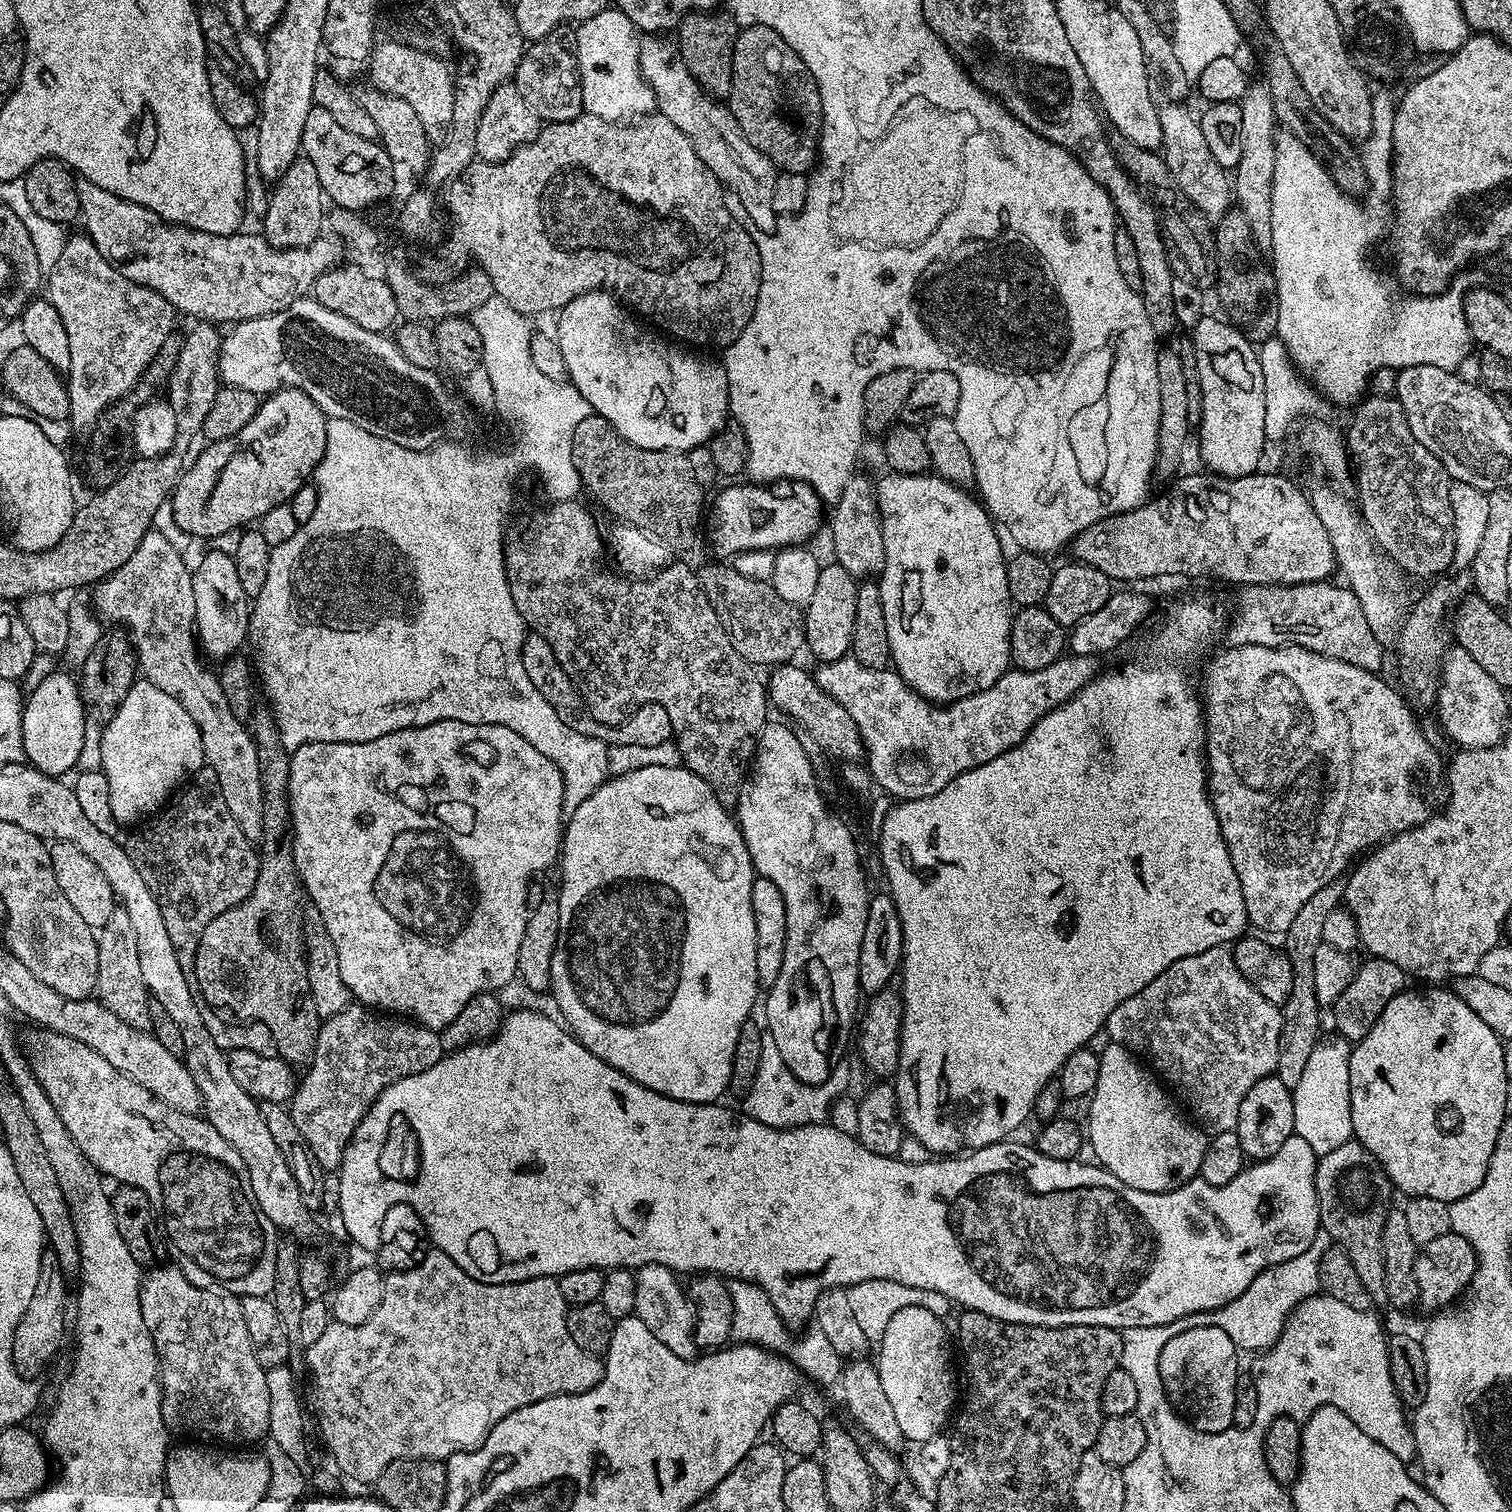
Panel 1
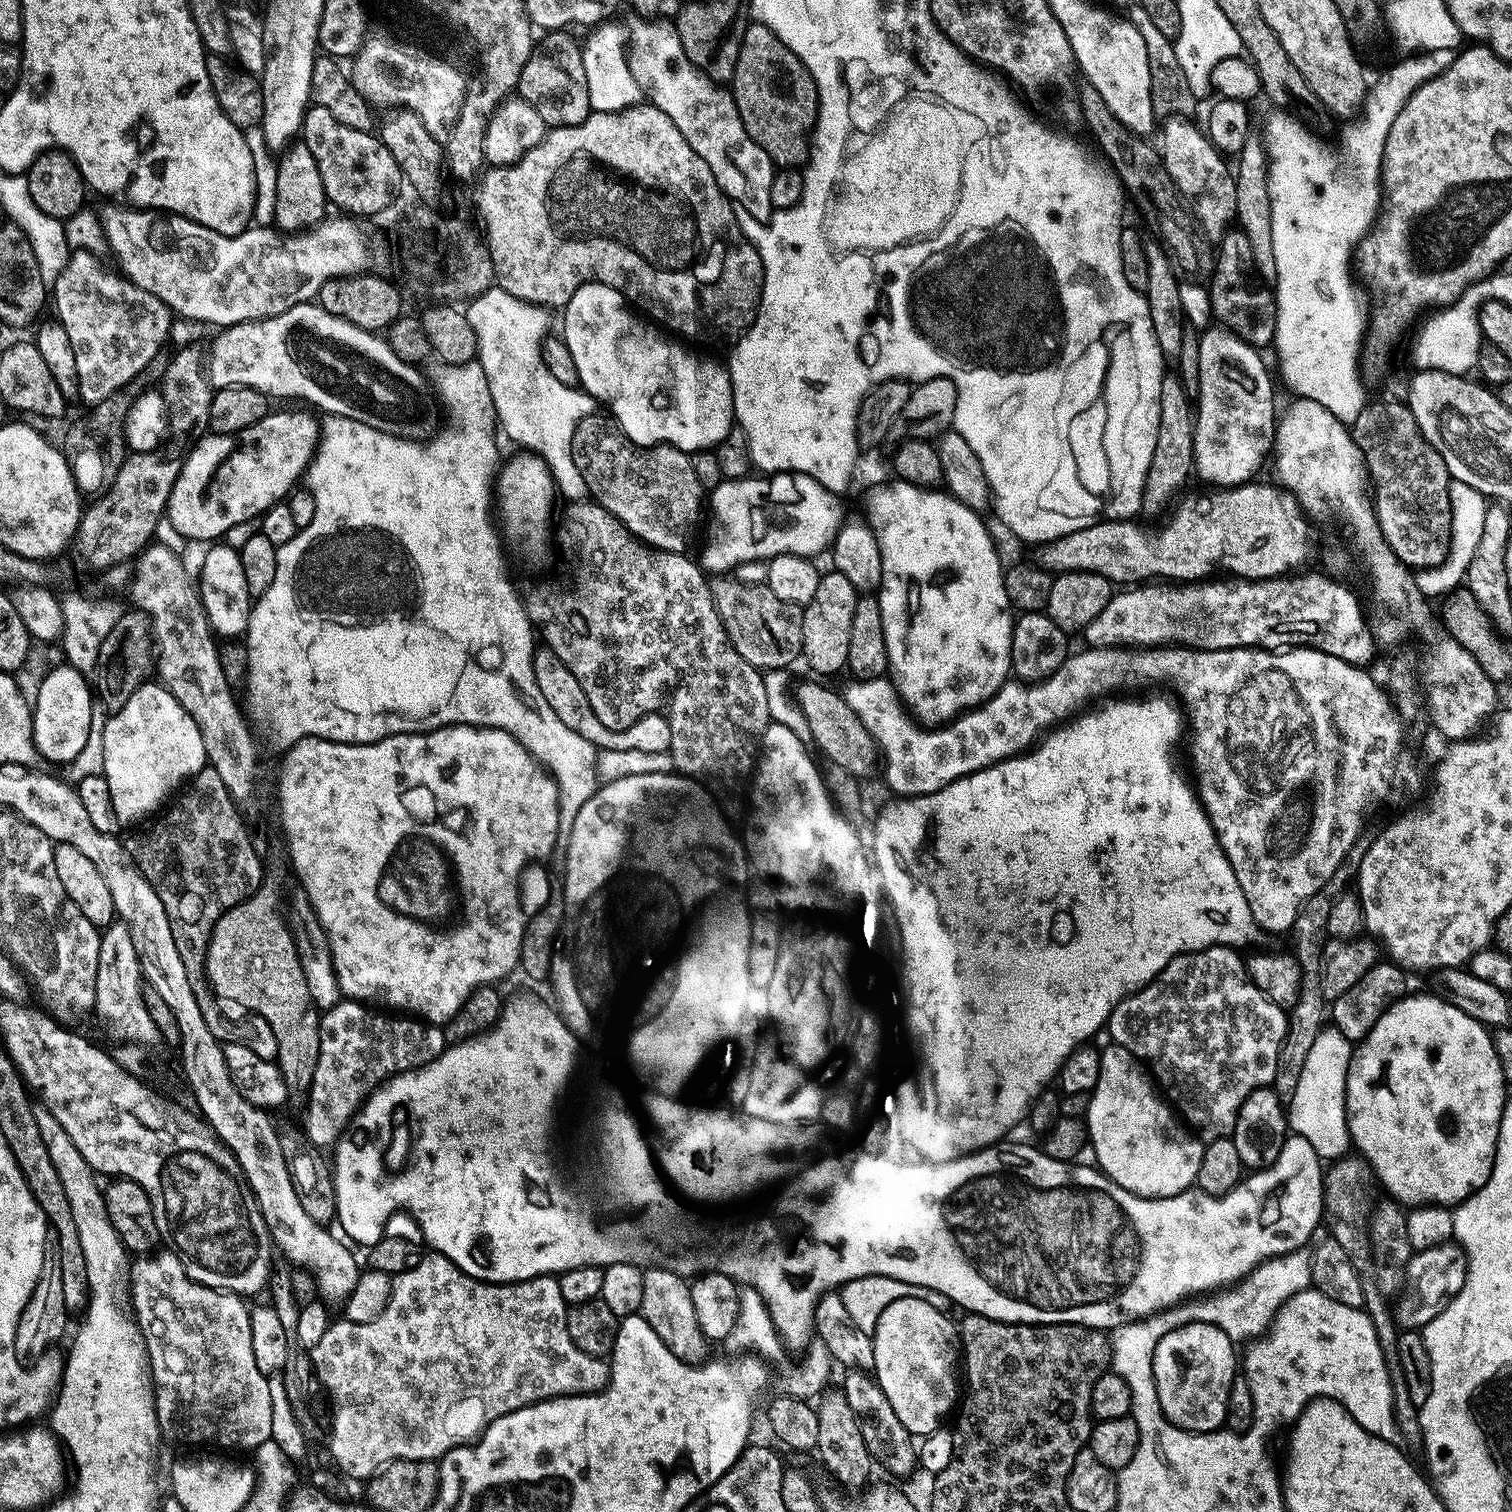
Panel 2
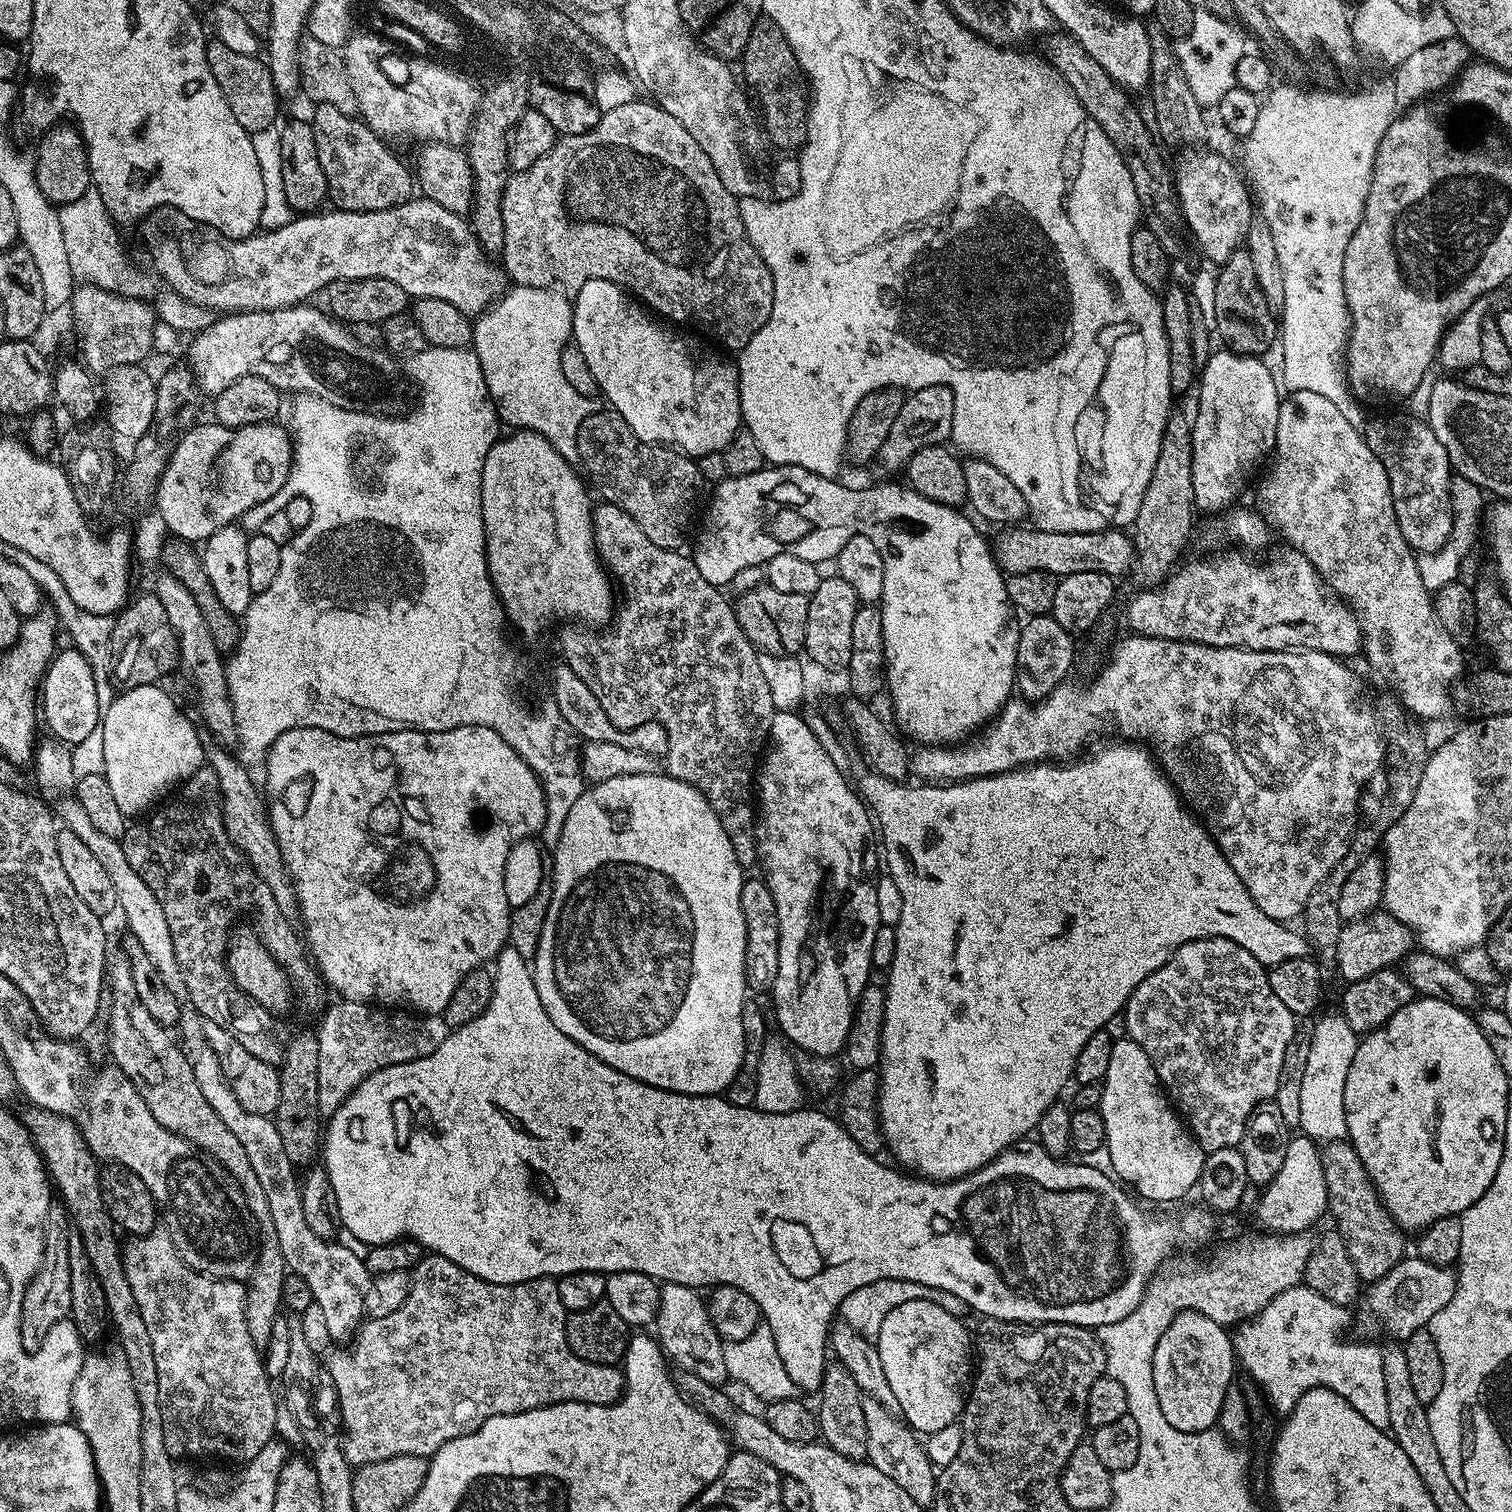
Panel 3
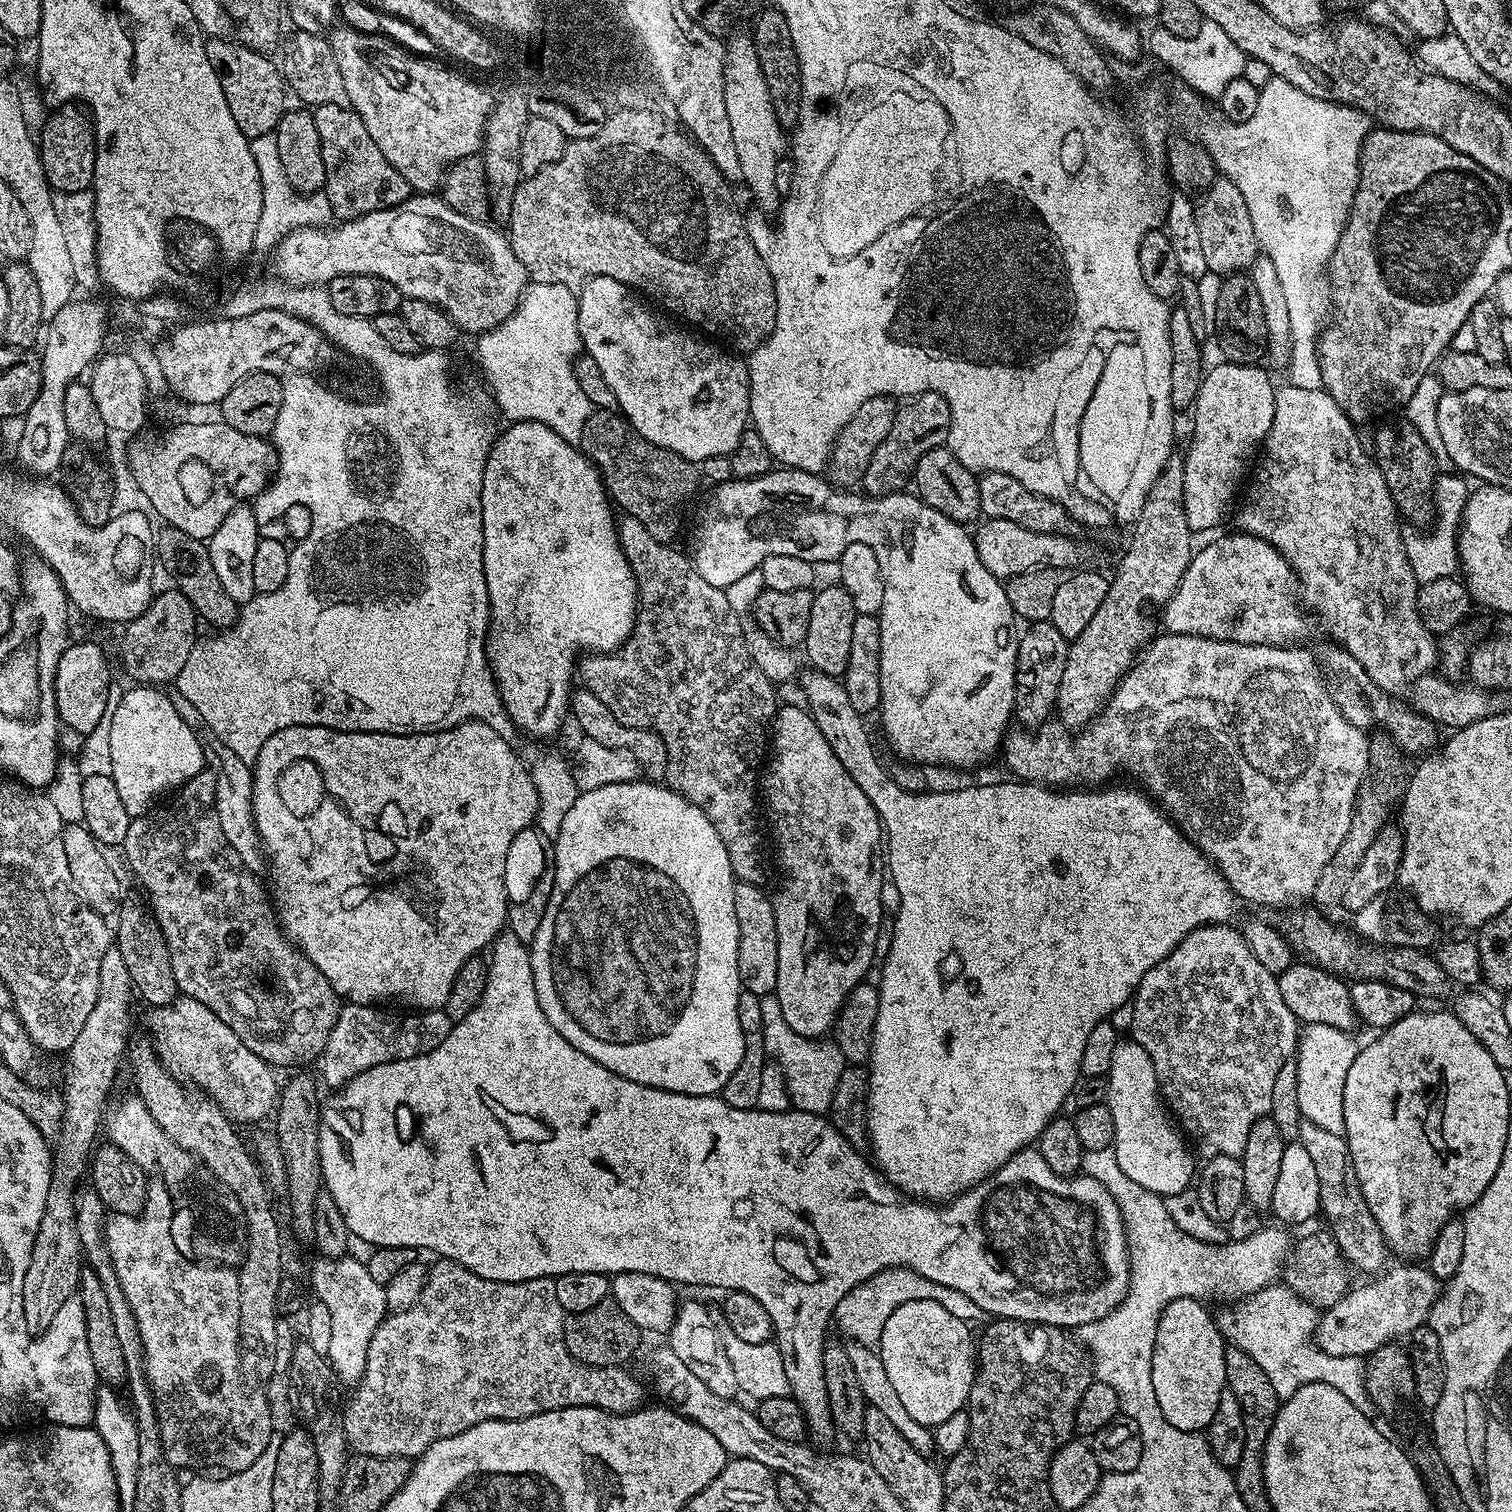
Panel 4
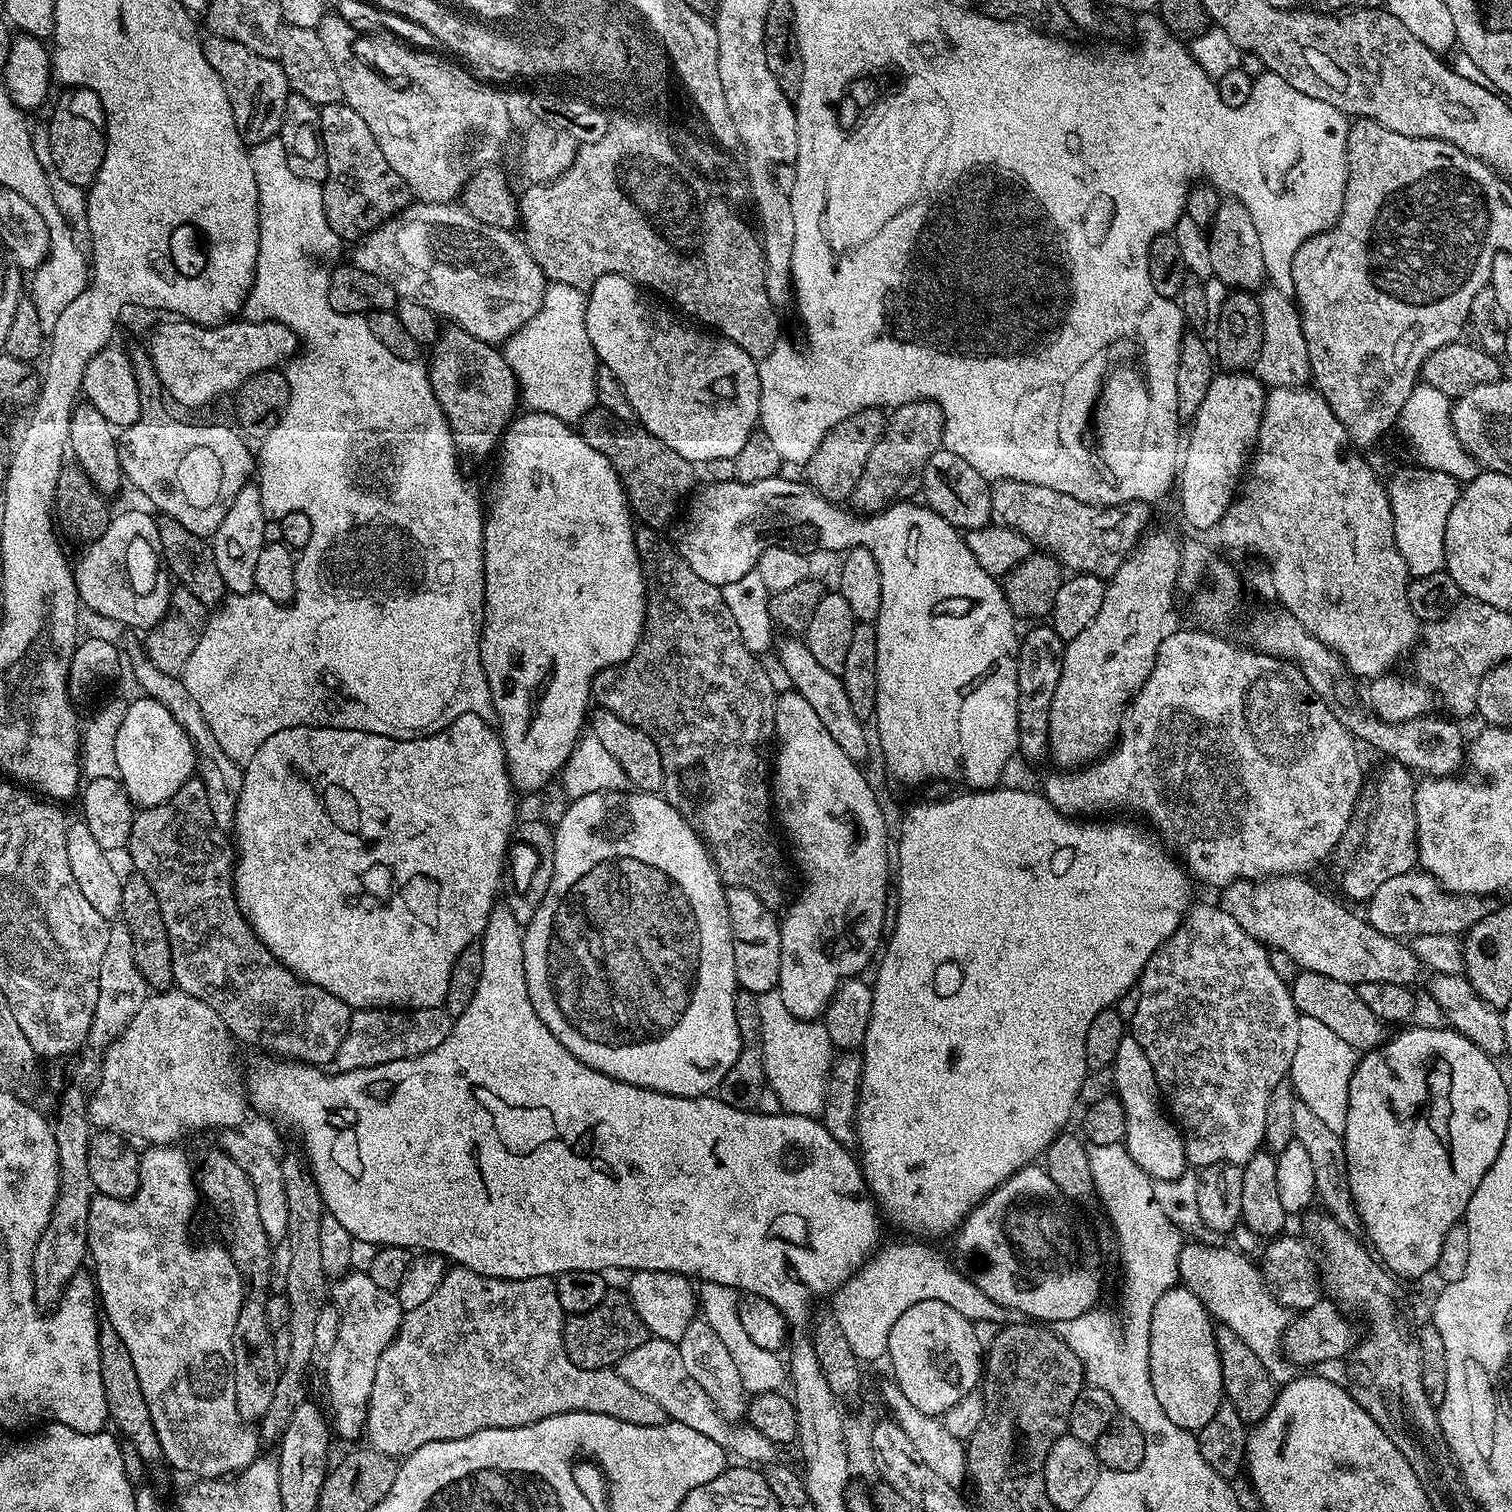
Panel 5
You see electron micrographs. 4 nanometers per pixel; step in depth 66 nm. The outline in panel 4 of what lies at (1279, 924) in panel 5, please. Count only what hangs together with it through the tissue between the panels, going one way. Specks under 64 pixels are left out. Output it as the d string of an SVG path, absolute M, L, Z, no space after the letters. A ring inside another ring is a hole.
M1315 906L1304 908L1289 918L1286 928L1288 943L1293 953L1300 952L1305 961L1325 968L1327 972L1352 976L1357 980L1385 980L1390 986L1399 986L1401 990L1410 990L1410 994L1424 1000L1444 1000L1453 995L1454 983L1446 970L1439 965L1437 957L1431 951L1422 948L1390 948L1387 946L1369 946L1361 937L1331 924L1325 913Z

